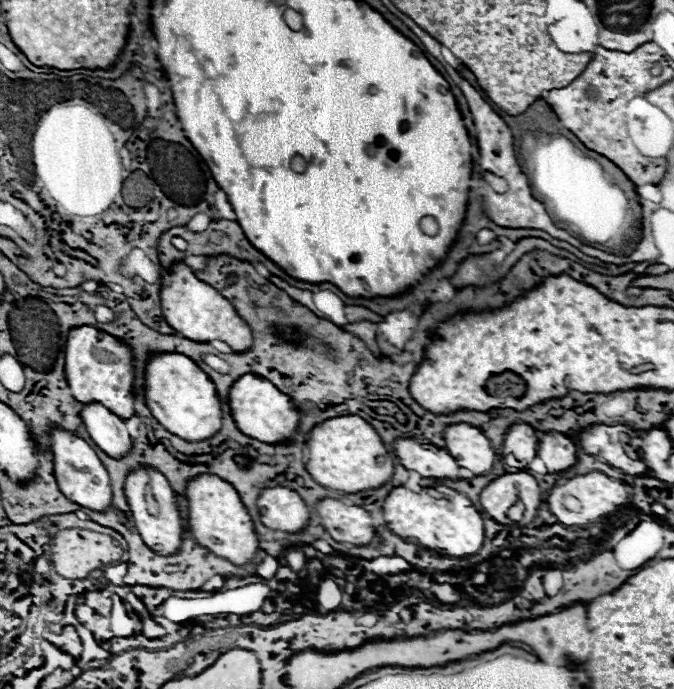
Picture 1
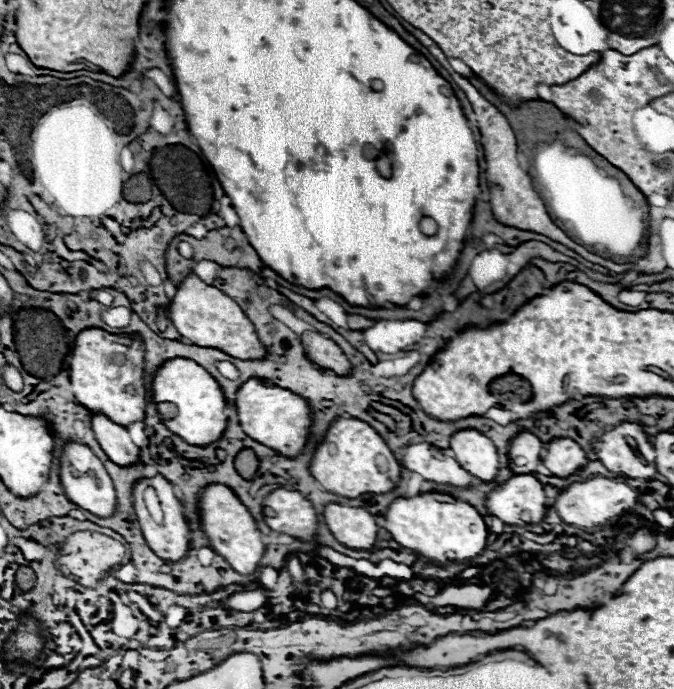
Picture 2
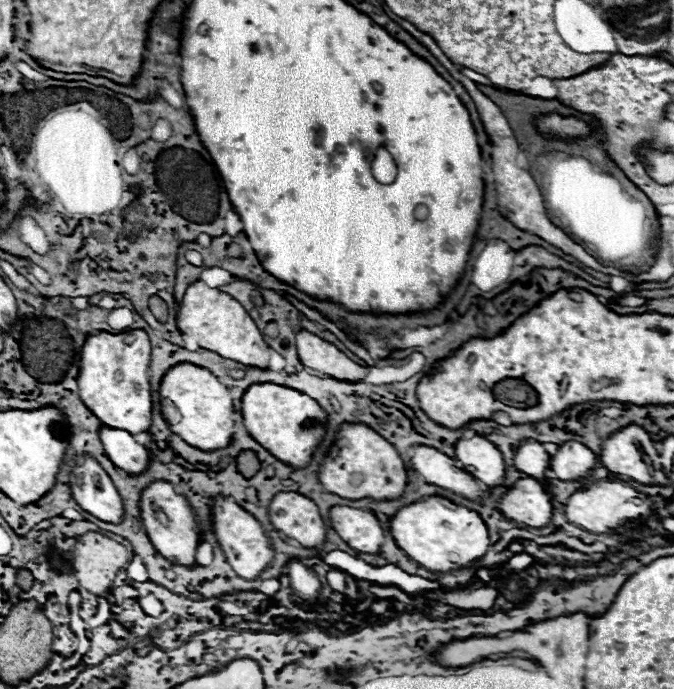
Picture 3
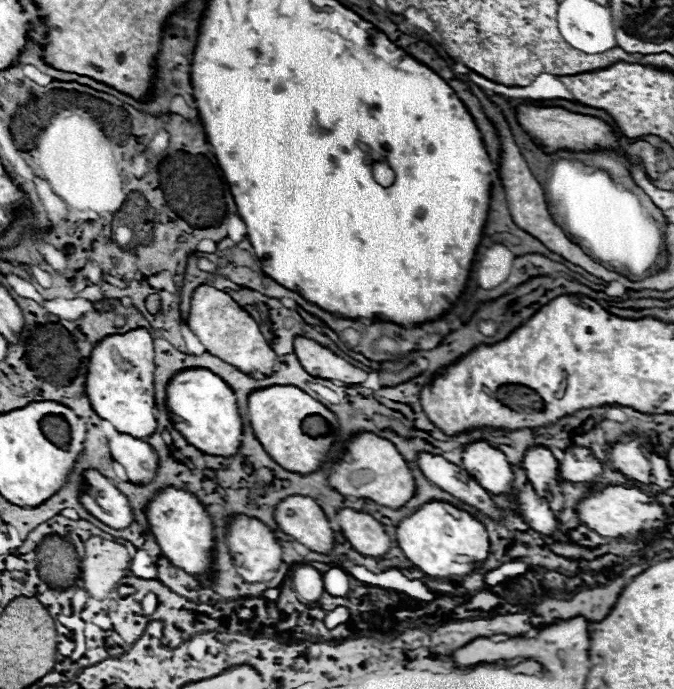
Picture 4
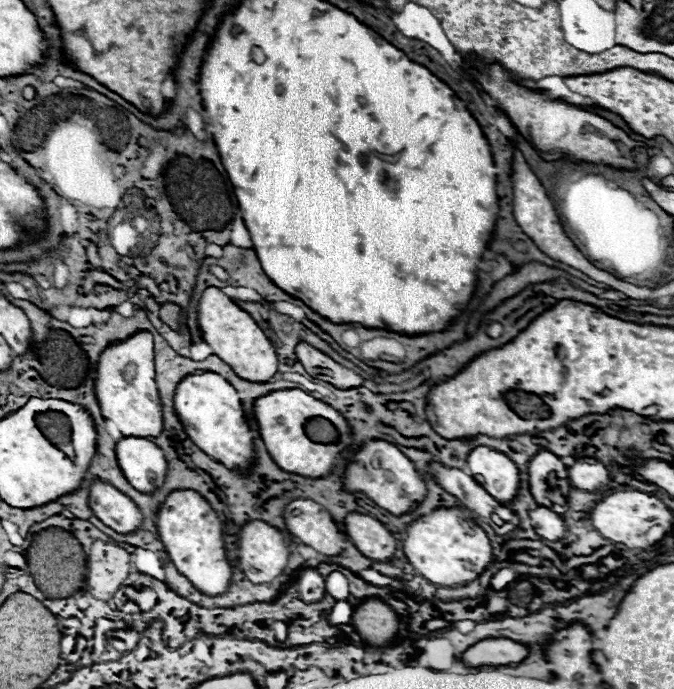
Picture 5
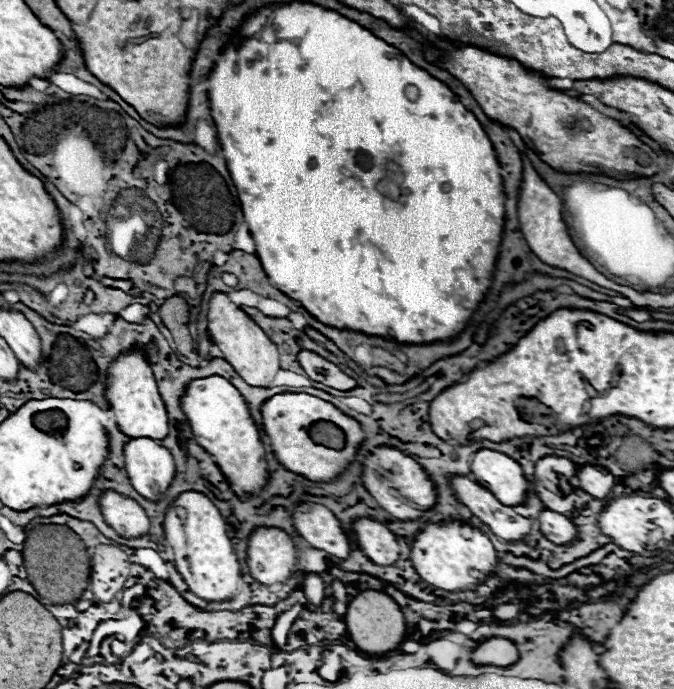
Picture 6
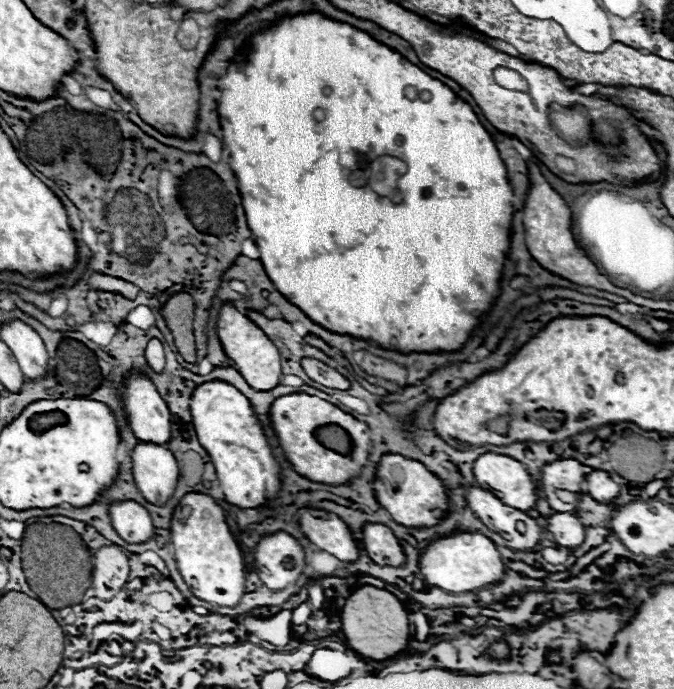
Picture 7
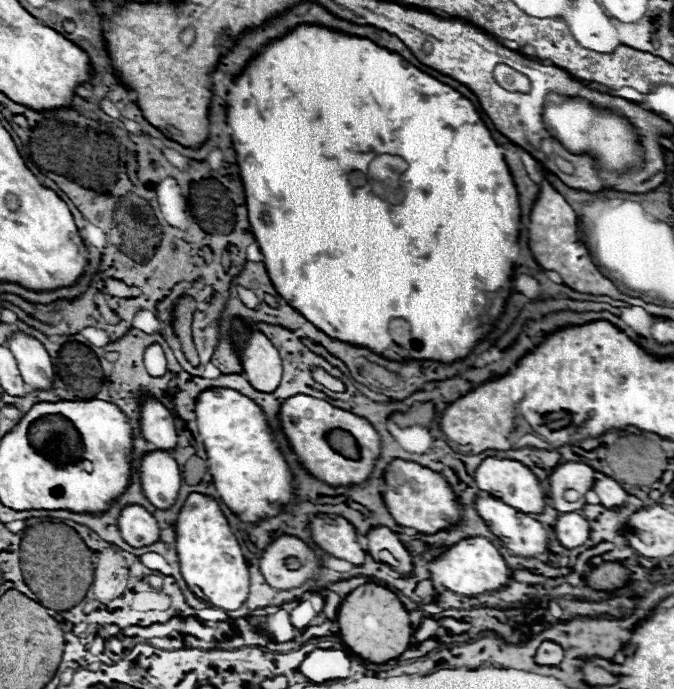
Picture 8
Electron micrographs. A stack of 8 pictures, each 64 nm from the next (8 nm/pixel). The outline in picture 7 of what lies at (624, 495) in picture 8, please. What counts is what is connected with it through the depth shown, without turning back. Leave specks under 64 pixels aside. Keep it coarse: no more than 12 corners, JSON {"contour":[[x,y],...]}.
{"contour":[[592,470],[586,492],[602,504],[620,496],[610,474]]}

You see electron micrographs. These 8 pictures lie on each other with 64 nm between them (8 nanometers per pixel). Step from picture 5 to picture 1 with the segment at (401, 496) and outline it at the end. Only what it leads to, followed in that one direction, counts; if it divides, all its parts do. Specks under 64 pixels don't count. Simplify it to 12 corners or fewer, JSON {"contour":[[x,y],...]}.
{"contour":[[360,416],[310,432],[306,470],[324,488],[384,486],[394,456]]}

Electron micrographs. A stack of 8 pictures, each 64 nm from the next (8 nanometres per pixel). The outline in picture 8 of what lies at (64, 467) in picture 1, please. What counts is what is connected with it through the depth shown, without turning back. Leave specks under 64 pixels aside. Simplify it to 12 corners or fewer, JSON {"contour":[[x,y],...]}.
{"contour":[[142,506],[118,518],[122,538],[134,546],[160,540],[156,518]]}

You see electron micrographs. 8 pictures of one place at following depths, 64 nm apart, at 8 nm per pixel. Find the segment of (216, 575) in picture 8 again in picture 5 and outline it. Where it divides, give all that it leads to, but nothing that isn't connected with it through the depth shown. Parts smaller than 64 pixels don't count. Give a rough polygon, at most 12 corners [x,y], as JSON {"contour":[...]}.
{"contour":[[194,490],[172,492],[156,518],[174,566],[196,590],[232,580],[222,522]]}

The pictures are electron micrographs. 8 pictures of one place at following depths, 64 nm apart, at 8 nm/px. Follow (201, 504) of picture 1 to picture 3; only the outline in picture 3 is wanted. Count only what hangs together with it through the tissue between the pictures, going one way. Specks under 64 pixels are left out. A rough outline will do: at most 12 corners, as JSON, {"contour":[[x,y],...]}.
{"contour":[[212,504],[214,532],[240,578],[256,580],[274,546],[252,514]]}

